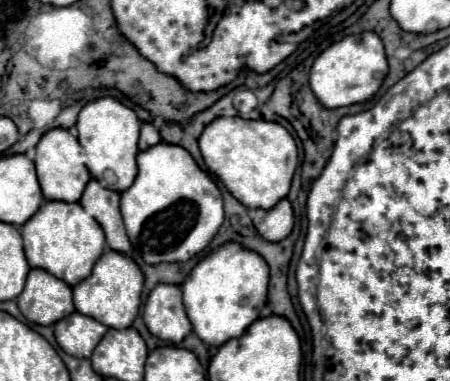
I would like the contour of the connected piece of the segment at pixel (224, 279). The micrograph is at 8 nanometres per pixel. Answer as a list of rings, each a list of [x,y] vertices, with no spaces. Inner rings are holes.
[[[236,242],[220,246],[196,264],[190,276],[182,284],[184,308],[192,322],[194,334],[208,346],[222,346],[224,342],[238,338],[244,330],[258,320],[260,310],[266,304],[268,292],[268,264],[258,254],[240,250]]]

